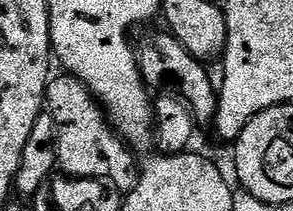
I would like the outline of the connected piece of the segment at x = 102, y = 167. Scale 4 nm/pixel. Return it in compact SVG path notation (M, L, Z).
M58 73L47 82L44 111L54 118L57 170L63 176L71 179L100 179L118 193L129 193L137 185L140 167L137 162L134 164L135 152L115 132L100 110L95 96L76 76Z

